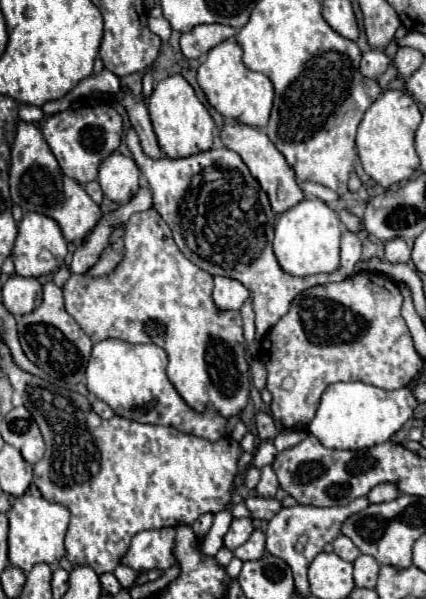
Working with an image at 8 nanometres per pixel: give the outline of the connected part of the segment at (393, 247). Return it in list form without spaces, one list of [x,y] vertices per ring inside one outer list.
[[[402,239],[388,241],[386,247],[384,247],[384,257],[386,257],[390,263],[408,263],[408,261],[410,261],[410,247],[408,247],[408,243],[402,241]]]

